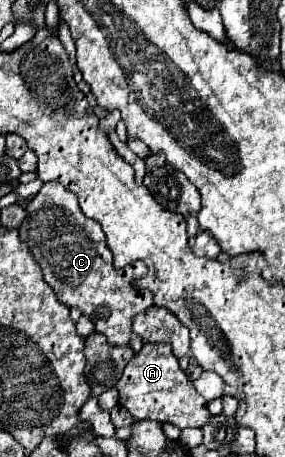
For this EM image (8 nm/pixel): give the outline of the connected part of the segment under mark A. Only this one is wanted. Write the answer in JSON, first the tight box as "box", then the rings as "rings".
{"box":[119,345,211,429],"rings":[[[145,345],[139,355],[135,355],[119,383],[119,405],[125,407],[133,419],[151,419],[151,421],[169,421],[179,429],[185,427],[203,427],[211,413],[207,409],[207,401],[197,393],[193,381],[181,371],[177,357],[173,357],[169,345]]]}

